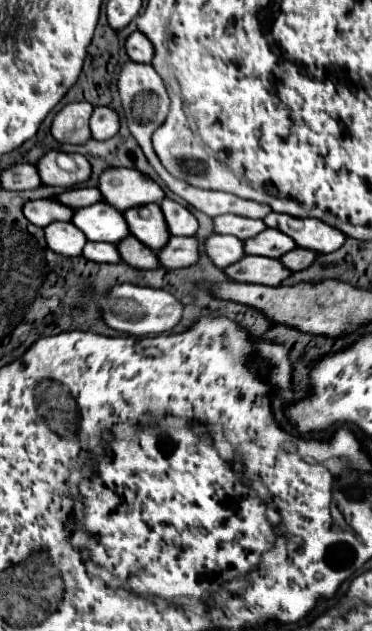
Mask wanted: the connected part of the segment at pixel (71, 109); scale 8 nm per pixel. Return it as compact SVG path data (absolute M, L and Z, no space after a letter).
M88 101L82 103L68 103L52 123L52 135L58 143L86 143L90 141L90 117L94 105Z

